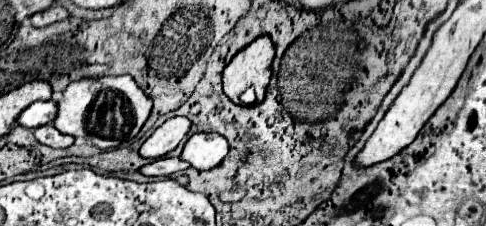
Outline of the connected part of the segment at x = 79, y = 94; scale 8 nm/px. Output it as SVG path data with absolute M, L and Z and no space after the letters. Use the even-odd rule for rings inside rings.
M102 76L102 78L80 78L70 82L68 88L62 92L62 100L58 102L58 114L52 124L38 126L34 130L40 144L52 148L68 148L72 146L74 138L88 138L90 144L98 146L100 150L120 148L130 144L140 128L148 119L153 102L138 88L132 76ZM72 134L72 136L68 136Z

